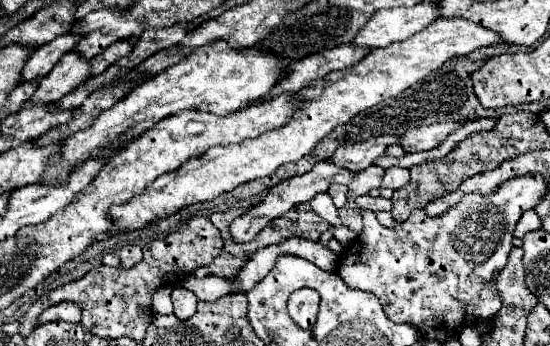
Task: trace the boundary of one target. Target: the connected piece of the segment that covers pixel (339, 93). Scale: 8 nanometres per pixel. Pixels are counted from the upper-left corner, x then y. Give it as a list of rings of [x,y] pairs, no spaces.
[[[440,18],[438,22],[432,22],[428,28],[410,36],[408,40],[394,42],[386,48],[376,48],[358,64],[330,72],[326,78],[316,80],[308,88],[300,90],[298,94],[302,98],[310,98],[310,102],[306,102],[286,126],[240,144],[230,144],[222,148],[214,146],[206,154],[190,158],[178,170],[162,174],[154,184],[148,186],[146,194],[134,198],[124,206],[110,208],[110,214],[114,216],[112,230],[144,228],[156,216],[174,214],[176,210],[192,202],[212,200],[218,194],[230,192],[244,182],[270,176],[276,172],[278,166],[298,162],[302,156],[310,154],[312,148],[336,126],[346,124],[352,116],[364,112],[366,108],[372,108],[378,102],[400,96],[404,90],[426,78],[430,72],[438,70],[446,60],[470,54],[482,46],[496,44],[502,44],[502,38],[492,30],[486,30],[464,18]]]

